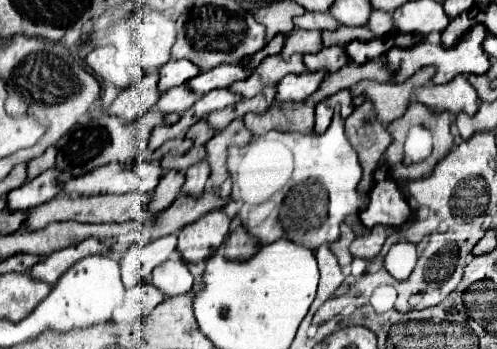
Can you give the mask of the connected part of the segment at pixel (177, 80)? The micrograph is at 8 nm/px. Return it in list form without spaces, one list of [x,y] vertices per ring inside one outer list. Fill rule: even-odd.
[[[171,60],[167,62],[167,66],[161,68],[161,78],[159,78],[159,90],[165,92],[169,88],[181,86],[185,82],[189,82],[191,78],[195,78],[195,74],[199,74],[199,66],[195,66],[189,60]]]

